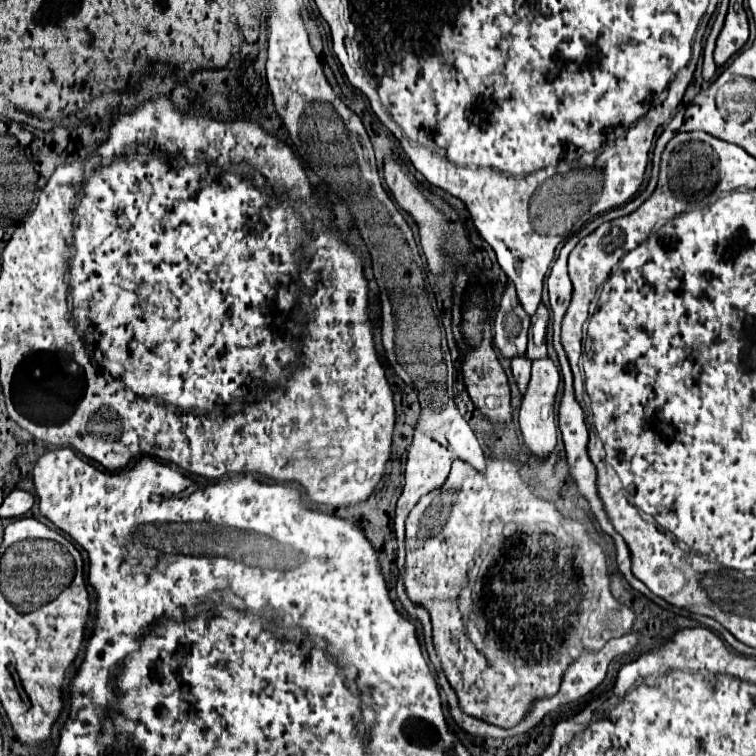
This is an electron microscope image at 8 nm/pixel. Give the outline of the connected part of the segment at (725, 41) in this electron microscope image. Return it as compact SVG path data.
M729 9L723 29L715 45L715 63L723 65L733 53L737 53L749 39L749 23L745 9Z

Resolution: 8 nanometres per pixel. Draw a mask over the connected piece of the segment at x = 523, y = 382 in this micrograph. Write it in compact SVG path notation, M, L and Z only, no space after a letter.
M515 355L513 361L511 361L511 371L517 379L517 385L519 385L519 391L525 393L525 387L529 383L529 377L531 377L531 359L527 355Z

